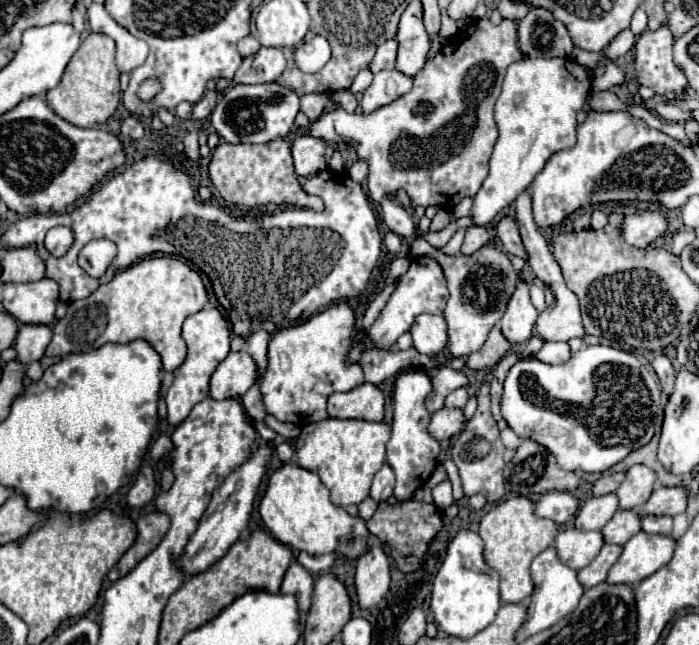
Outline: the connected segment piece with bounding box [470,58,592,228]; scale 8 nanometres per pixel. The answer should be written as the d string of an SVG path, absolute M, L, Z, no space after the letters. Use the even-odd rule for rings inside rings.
M522 58L520 62L514 62L504 78L502 94L496 102L496 124L500 130L500 138L494 146L492 158L490 158L490 174L484 180L484 186L474 196L474 204L470 210L472 226L488 226L494 216L498 216L510 202L516 200L520 192L524 192L530 182L536 178L536 174L544 168L546 160L556 150L564 150L576 144L576 114L582 110L592 86L592 76L578 64L562 58ZM570 68L578 72L570 72Z

